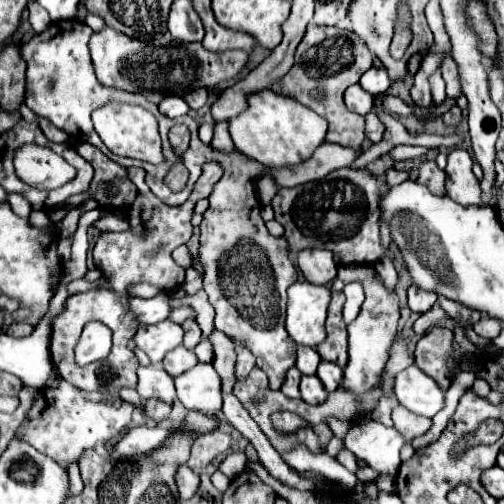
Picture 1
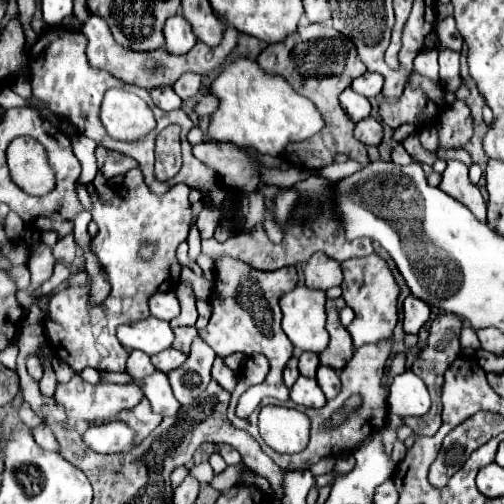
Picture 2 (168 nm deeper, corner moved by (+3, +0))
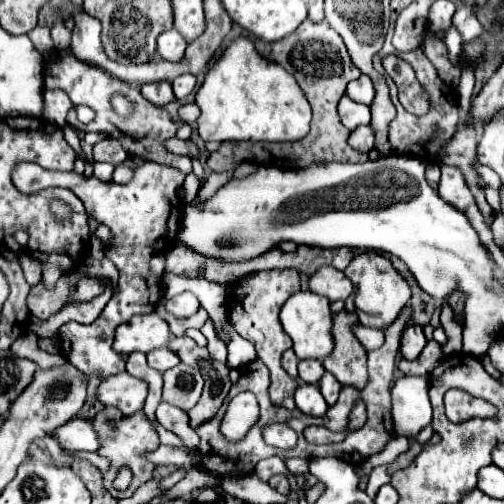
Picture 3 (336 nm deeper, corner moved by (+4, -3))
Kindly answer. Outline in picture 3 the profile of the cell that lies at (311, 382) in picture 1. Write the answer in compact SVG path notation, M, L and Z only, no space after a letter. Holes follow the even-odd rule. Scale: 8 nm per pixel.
M300 382L294 392L294 400L296 400L296 408L300 408L304 414L310 414L310 416L322 416L328 410L328 404L318 384Z

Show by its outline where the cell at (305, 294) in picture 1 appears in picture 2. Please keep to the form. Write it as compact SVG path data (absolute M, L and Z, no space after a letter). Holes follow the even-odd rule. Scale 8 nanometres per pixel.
M297 285L293 291L281 297L283 331L289 335L297 351L321 353L329 343L325 329L325 301L327 295L305 285Z

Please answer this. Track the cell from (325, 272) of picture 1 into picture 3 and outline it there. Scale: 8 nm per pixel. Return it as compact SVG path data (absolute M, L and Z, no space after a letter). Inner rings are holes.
M320 266L312 276L310 276L310 290L328 298L330 302L334 300L346 300L352 294L352 282L344 276L344 272L334 270L334 266Z

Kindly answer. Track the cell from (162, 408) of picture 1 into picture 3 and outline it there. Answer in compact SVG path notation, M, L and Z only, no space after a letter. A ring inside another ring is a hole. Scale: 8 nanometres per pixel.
M104 408L104 412L100 412L92 426L98 430L98 436L102 438L102 450L98 450L100 456L106 456L112 464L110 464L110 470L104 474L104 486L106 490L114 496L114 498L130 498L136 488L140 488L142 484L146 484L148 480L152 480L152 472L154 472L154 464L146 462L142 458L144 452L148 450L156 450L160 446L158 442L158 432L154 428L154 424L148 420L148 416L144 414L144 410L138 410L130 416L124 416L122 412L114 410L114 408ZM120 468L128 468L132 472L132 482L126 490L118 490L114 488L114 478L118 476Z

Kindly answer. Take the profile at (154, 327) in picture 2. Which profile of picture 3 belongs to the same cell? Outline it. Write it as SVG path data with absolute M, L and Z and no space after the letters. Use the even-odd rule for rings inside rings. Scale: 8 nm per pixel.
M156 312L134 316L128 322L120 324L116 328L114 338L114 350L120 354L132 354L132 352L144 352L162 348L170 342L170 330L164 318L160 318Z

